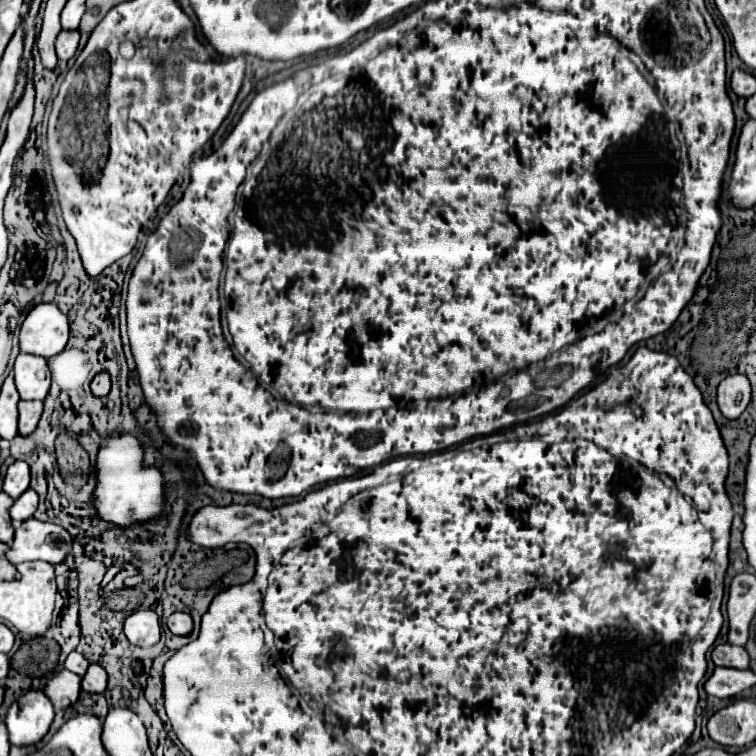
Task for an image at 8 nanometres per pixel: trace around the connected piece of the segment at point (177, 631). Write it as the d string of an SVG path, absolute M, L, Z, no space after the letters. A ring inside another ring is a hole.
M173 613L167 619L167 627L173 635L189 635L193 629L193 621L189 613Z

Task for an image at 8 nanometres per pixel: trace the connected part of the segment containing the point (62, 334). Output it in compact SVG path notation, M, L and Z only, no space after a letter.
M39 303L25 317L25 321L21 325L19 341L21 341L23 353L31 353L31 355L45 353L45 357L49 359L49 357L61 353L67 345L67 341L69 341L69 319L59 311L59 307L55 303Z

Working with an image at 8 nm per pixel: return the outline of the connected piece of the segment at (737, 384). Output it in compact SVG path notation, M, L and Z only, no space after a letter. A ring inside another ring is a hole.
M729 375L719 383L717 405L725 419L737 419L751 401L751 385L745 375Z

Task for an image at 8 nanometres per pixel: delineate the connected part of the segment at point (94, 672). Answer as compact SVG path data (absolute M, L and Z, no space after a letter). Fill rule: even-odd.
M97 663L89 665L87 673L81 679L81 689L87 693L103 693L105 687L107 687L107 671Z

